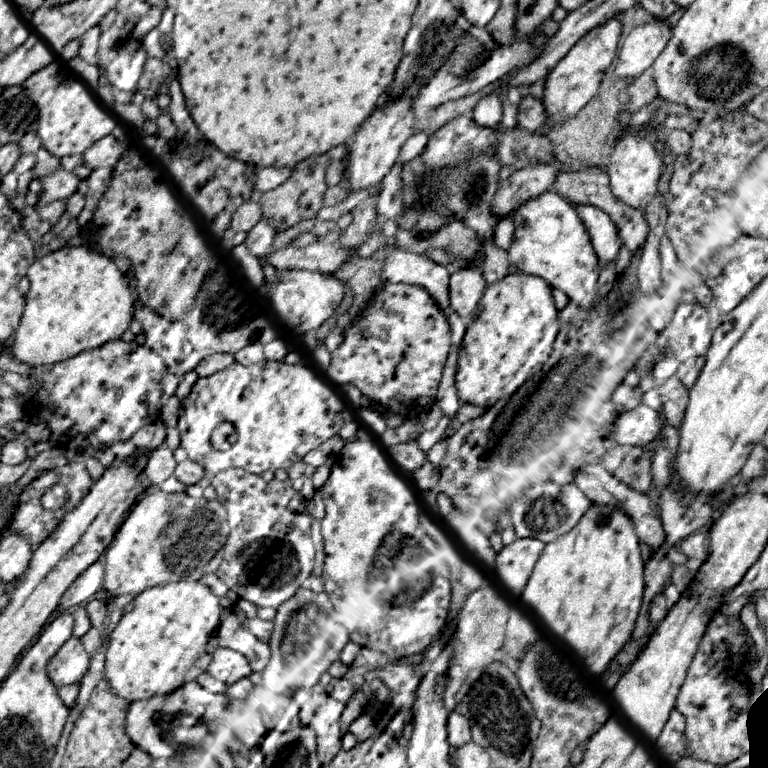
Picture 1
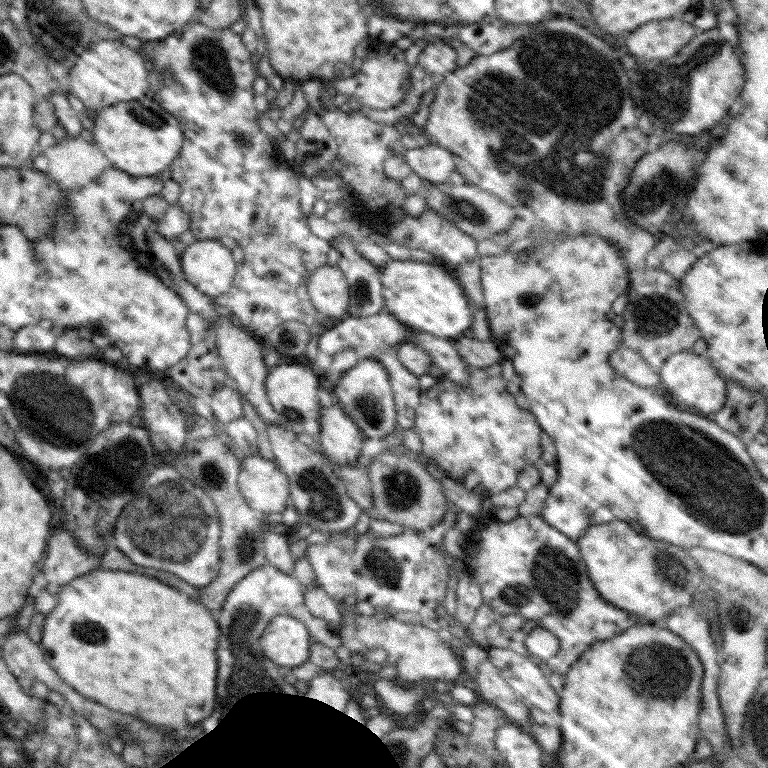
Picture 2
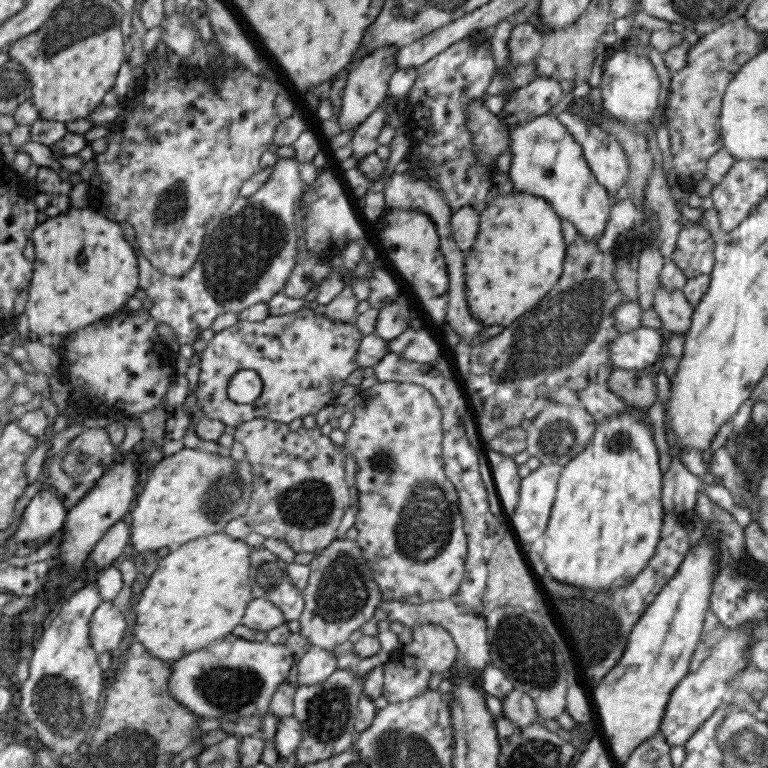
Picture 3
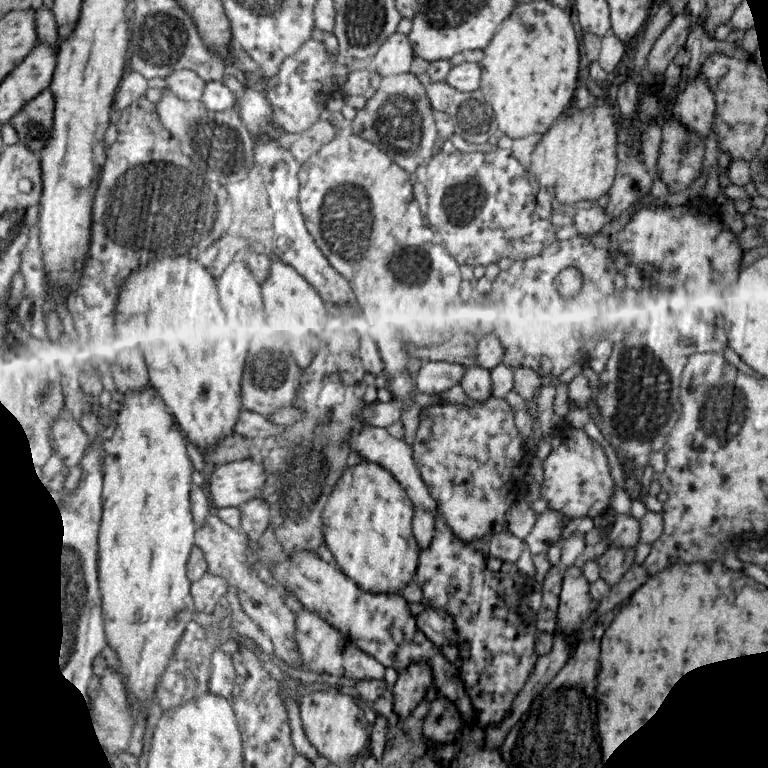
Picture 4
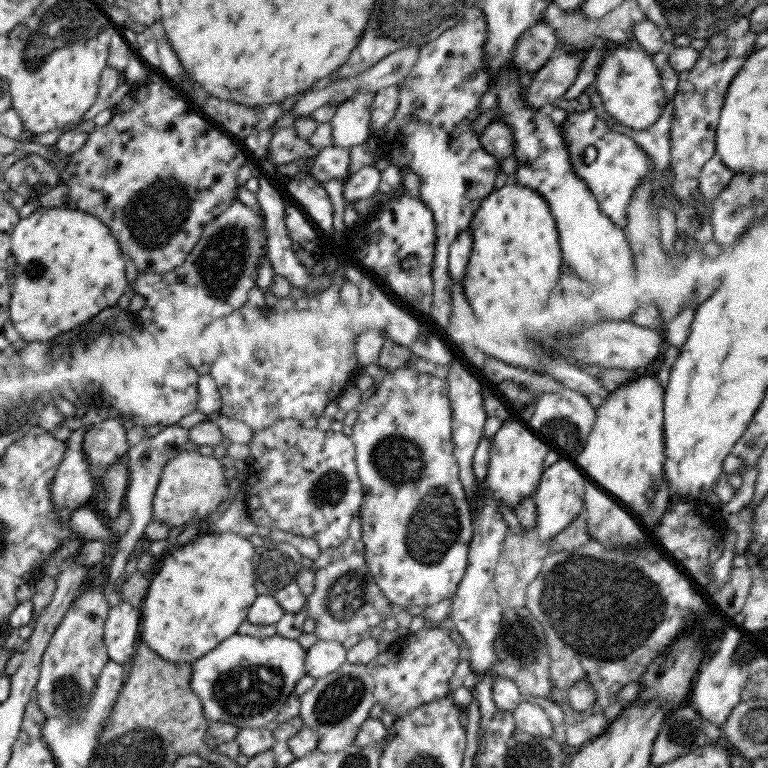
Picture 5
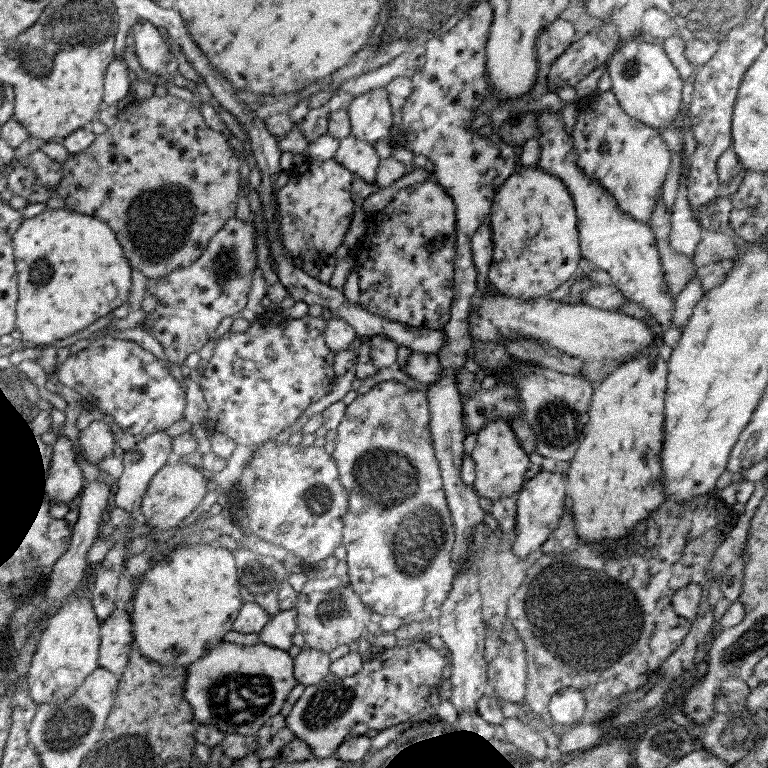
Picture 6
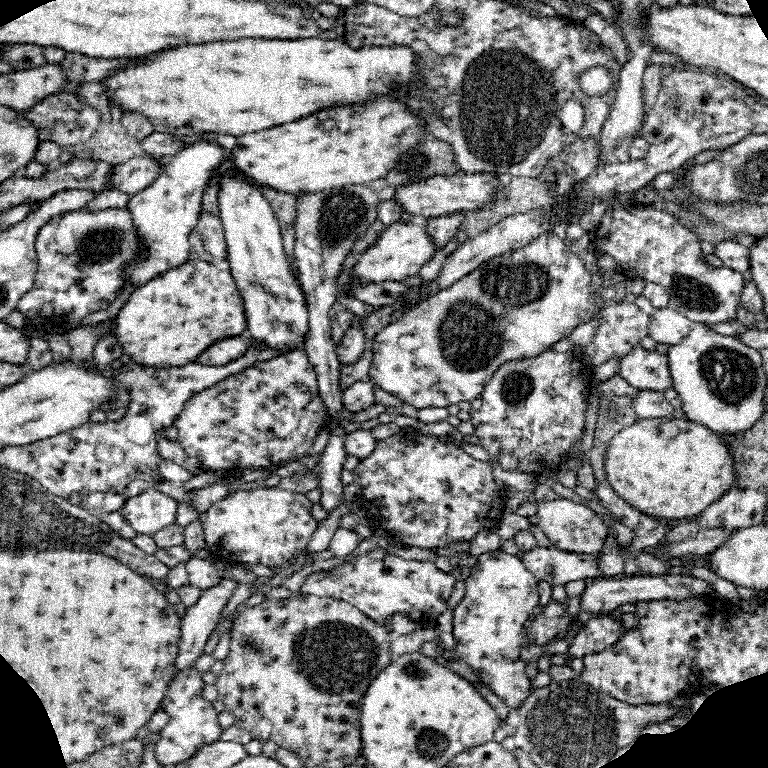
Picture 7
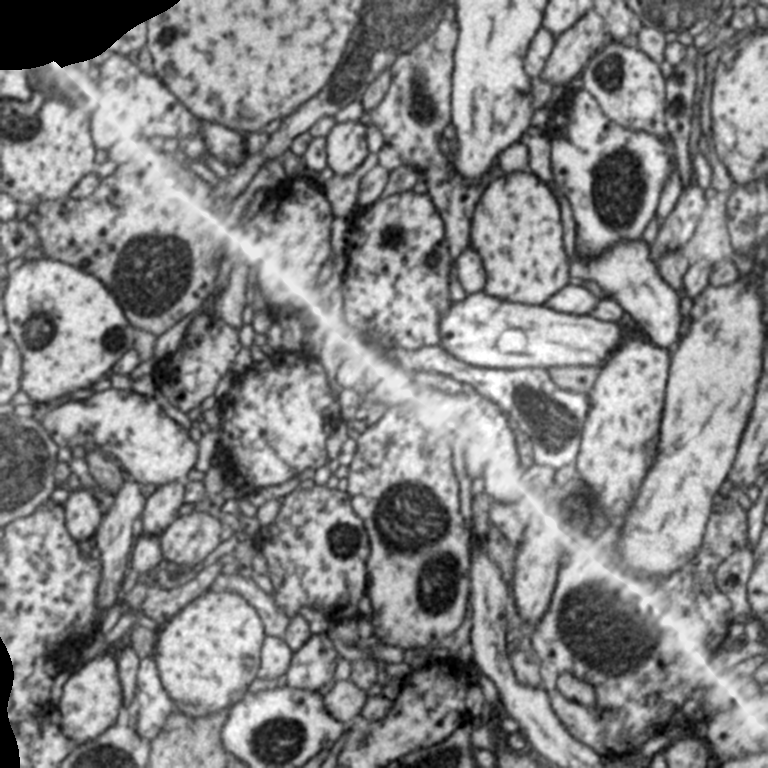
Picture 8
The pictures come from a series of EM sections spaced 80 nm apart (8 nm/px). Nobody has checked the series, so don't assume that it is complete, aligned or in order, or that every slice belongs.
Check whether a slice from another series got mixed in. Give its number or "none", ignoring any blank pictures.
2

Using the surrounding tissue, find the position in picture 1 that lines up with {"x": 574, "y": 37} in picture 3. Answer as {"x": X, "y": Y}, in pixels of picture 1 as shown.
{"x": 584, "y": 115}

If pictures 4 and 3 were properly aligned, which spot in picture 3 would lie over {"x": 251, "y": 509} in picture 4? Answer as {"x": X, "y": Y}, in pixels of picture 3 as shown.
{"x": 623, "y": 316}

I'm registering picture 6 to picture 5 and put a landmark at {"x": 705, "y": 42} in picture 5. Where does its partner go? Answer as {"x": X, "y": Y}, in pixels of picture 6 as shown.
{"x": 718, "y": 36}

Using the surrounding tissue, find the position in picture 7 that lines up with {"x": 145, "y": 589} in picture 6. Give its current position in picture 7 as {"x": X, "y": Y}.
{"x": 672, "y": 512}

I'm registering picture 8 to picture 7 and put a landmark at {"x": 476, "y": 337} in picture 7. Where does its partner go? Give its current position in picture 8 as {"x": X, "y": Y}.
{"x": 401, "y": 519}

